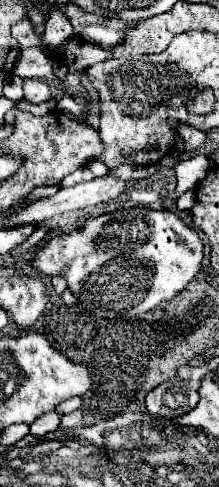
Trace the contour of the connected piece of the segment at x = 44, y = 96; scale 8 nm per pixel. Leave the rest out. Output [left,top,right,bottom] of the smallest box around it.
[25,78,55,104]

